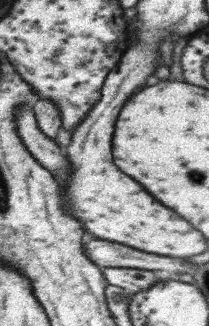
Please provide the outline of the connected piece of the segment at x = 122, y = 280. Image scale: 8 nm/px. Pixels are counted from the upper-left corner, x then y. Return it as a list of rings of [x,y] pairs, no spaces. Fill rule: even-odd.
[[[101,268],[107,286],[119,286],[127,294],[135,294],[145,290],[147,286],[159,282],[153,272],[149,270],[133,270],[133,268]]]

